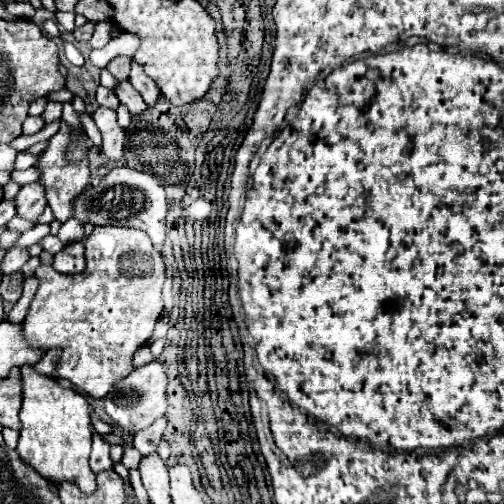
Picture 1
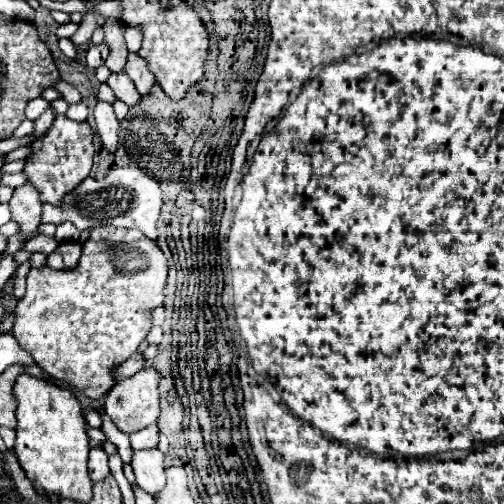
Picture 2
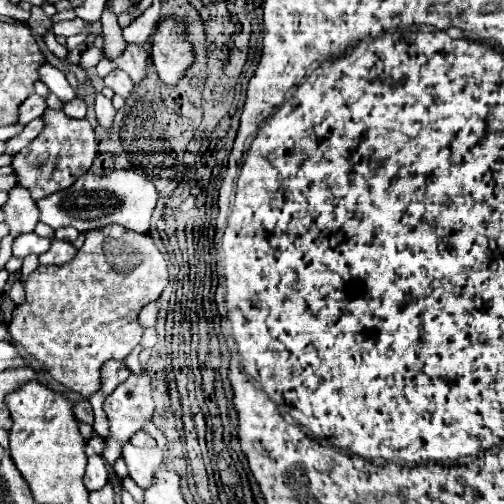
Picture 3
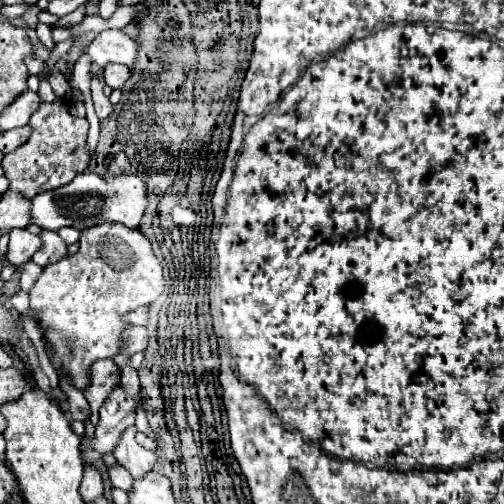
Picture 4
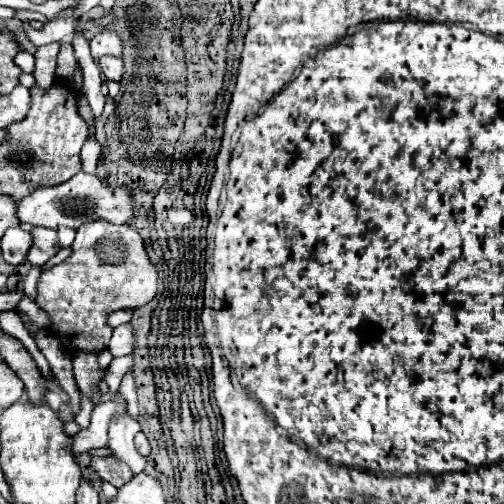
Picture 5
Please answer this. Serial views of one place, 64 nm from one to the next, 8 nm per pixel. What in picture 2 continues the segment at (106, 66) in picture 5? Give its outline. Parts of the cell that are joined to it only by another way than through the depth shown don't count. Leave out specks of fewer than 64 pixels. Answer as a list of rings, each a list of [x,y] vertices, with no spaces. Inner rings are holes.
[[[110,74],[108,86],[114,90],[116,98],[122,100],[124,104],[128,104],[128,106],[136,106],[142,100],[142,96],[138,94],[134,82],[126,74]]]

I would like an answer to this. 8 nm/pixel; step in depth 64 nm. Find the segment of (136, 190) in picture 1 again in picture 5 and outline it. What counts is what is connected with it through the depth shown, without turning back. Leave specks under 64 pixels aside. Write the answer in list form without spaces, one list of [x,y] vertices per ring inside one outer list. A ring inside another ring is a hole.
[[[78,172],[72,180],[52,186],[52,188],[38,188],[30,196],[18,202],[18,218],[32,226],[44,226],[58,230],[60,226],[80,228],[88,220],[106,220],[112,224],[130,224],[134,218],[134,200],[132,188],[126,184],[108,186],[98,176]]]

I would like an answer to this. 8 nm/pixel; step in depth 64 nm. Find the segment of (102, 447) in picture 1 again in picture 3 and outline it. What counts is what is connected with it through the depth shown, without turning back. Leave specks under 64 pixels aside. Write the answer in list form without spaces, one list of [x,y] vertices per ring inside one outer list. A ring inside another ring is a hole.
[[[92,454],[88,456],[88,466],[86,466],[86,476],[84,476],[84,484],[90,492],[100,490],[108,480],[108,468],[106,462],[100,454]]]

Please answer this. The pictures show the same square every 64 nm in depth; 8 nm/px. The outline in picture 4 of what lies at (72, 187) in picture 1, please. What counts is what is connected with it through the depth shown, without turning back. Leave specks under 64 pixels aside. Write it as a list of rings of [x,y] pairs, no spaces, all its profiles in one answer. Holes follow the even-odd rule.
[[[56,100],[56,104],[40,104],[38,112],[34,112],[30,118],[30,126],[34,128],[30,140],[16,148],[16,152],[6,154],[2,162],[6,178],[10,180],[10,190],[28,198],[36,196],[38,192],[70,184],[90,164],[90,150],[86,146],[90,124],[86,118],[72,116],[64,100]]]

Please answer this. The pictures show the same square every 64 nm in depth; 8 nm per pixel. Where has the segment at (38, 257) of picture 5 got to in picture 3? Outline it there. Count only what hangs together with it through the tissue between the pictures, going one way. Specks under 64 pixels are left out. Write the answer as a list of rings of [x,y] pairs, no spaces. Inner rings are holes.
[[[52,240],[52,248],[44,254],[40,254],[40,264],[66,264],[68,260],[72,260],[72,256],[76,256],[76,248],[70,242],[60,242],[60,240]]]

